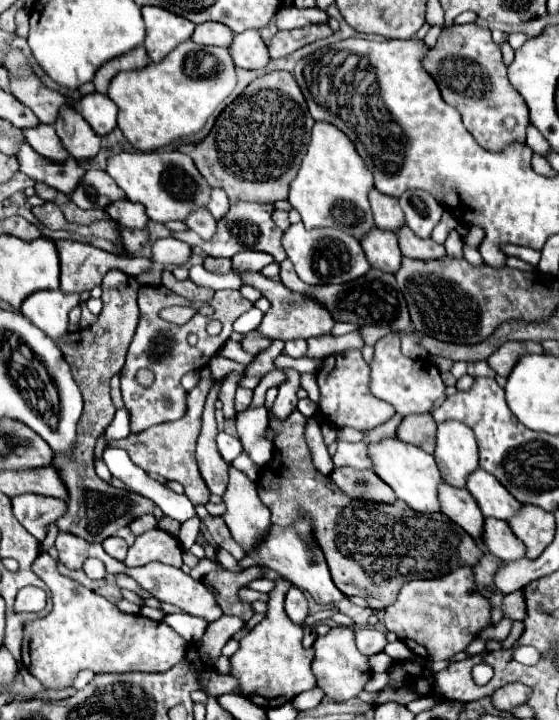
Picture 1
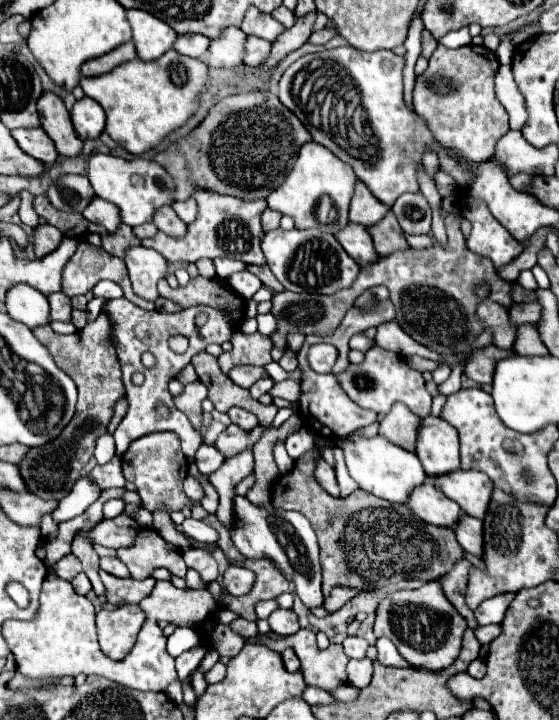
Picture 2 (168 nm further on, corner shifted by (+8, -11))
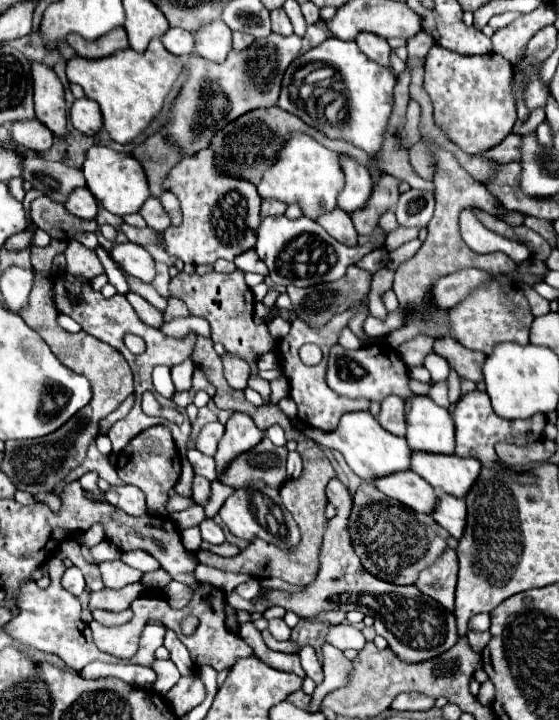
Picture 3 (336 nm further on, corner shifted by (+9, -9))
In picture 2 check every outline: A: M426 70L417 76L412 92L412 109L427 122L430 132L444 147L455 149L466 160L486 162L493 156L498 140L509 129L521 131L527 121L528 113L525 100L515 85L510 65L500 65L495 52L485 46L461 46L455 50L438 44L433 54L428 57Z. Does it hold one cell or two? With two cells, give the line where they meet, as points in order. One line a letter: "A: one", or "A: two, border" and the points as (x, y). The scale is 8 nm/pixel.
A: two, border (500, 65), (495, 75), (494, 91), (496, 98), (507, 112), (510, 128)

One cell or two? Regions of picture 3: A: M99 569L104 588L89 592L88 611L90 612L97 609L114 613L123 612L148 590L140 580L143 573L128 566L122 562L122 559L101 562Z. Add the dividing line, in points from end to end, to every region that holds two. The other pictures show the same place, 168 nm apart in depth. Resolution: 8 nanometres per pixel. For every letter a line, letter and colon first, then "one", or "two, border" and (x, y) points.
A: two, border (140, 582), (128, 583), (118, 588), (104, 587)

